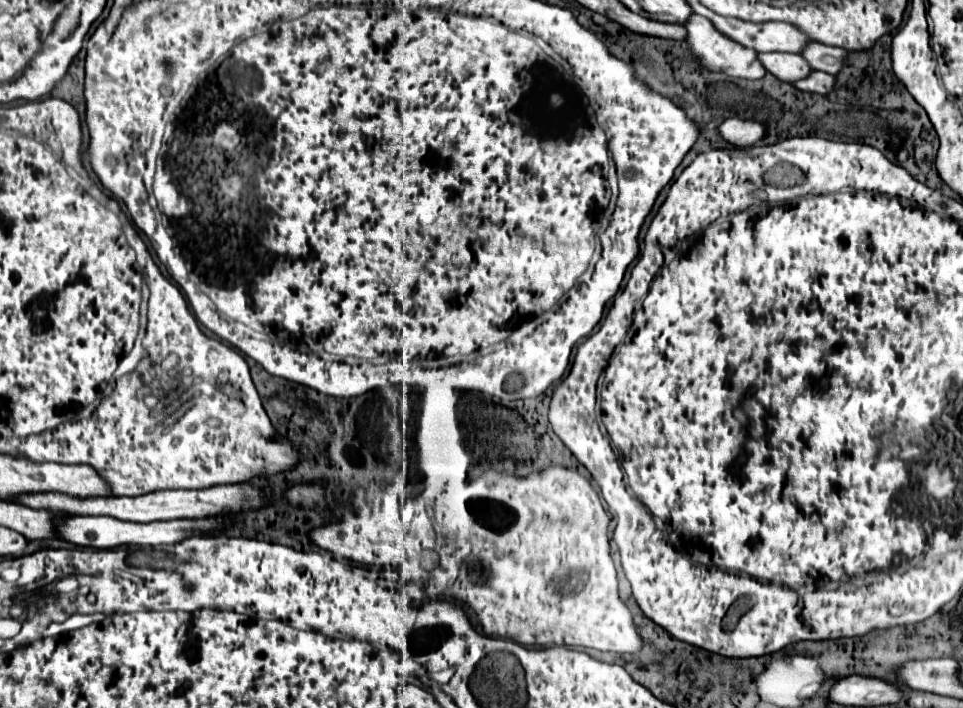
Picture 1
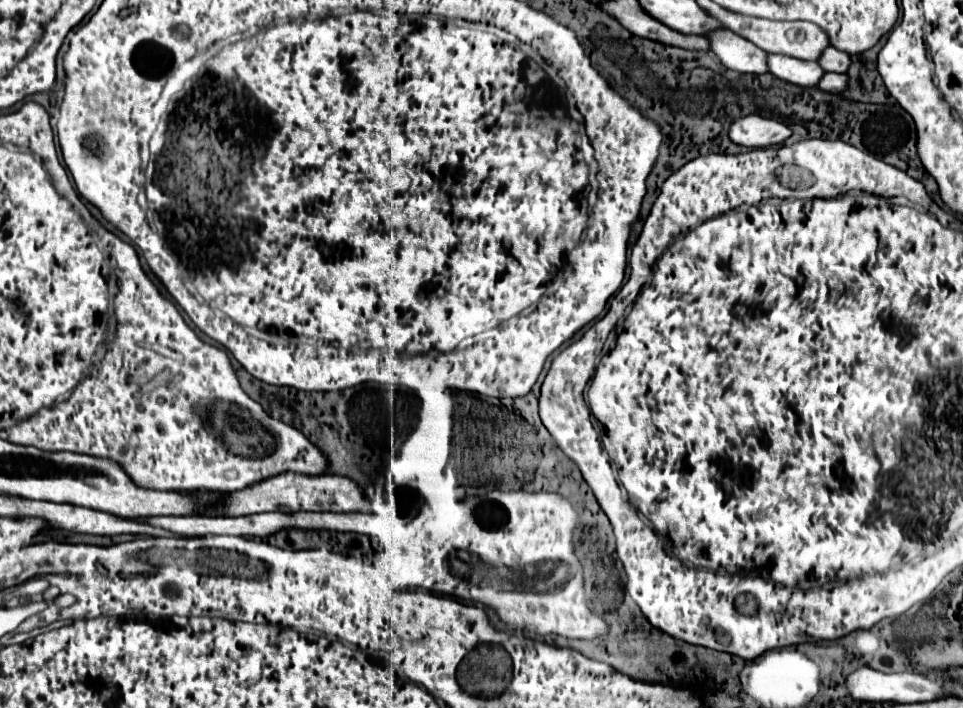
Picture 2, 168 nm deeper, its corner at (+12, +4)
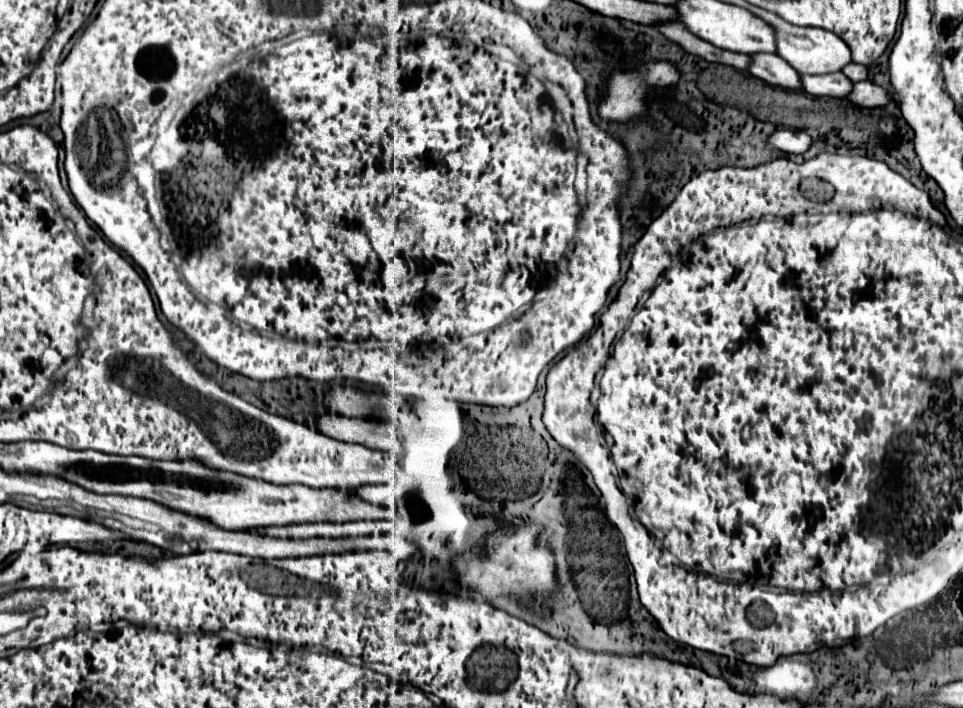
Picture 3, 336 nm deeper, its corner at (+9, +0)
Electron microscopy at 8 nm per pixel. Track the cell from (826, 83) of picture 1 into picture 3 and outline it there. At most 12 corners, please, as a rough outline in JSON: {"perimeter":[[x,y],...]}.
{"perimeter":[[871,81],[853,83],[847,99],[859,107],[883,107],[885,89]]}

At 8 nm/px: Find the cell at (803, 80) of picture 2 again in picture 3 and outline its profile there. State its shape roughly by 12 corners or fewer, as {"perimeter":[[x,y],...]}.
{"perimeter":[[843,73],[801,75],[815,97],[847,97],[851,81]]}

